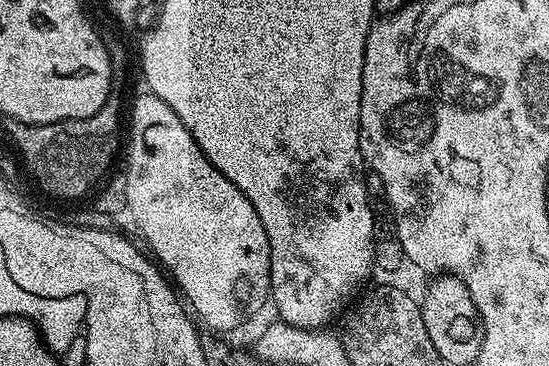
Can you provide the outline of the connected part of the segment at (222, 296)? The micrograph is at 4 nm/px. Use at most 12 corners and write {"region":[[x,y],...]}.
{"region":[[135,96],[129,220],[215,334],[269,300],[253,202]]}

